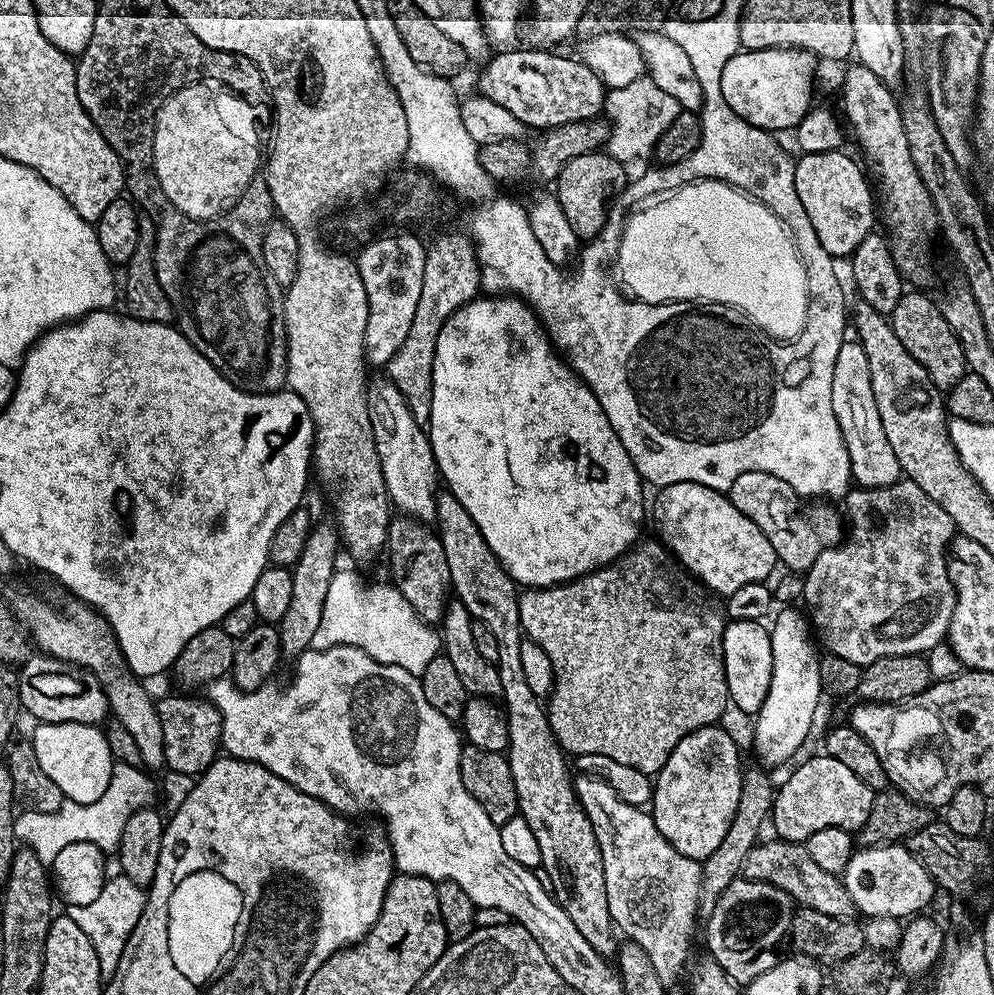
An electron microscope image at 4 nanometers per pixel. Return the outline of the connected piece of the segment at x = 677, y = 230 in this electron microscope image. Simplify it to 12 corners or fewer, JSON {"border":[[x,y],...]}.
{"border":[[695,179],[629,212],[614,268],[647,304],[806,325],[806,270],[762,201]]}

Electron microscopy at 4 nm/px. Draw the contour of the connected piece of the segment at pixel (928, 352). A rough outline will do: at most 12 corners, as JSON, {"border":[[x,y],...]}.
{"border":[[905,291],[890,317],[932,386],[965,374],[962,346],[935,299]]}

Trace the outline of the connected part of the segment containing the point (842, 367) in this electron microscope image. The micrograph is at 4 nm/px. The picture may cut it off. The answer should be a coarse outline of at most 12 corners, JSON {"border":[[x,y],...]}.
{"border":[[845,339],[832,364],[832,409],[852,480],[901,479],[882,430],[870,358]]}

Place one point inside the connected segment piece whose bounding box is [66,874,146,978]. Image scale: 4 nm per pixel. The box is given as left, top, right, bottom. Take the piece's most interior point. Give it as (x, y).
(108, 921)

